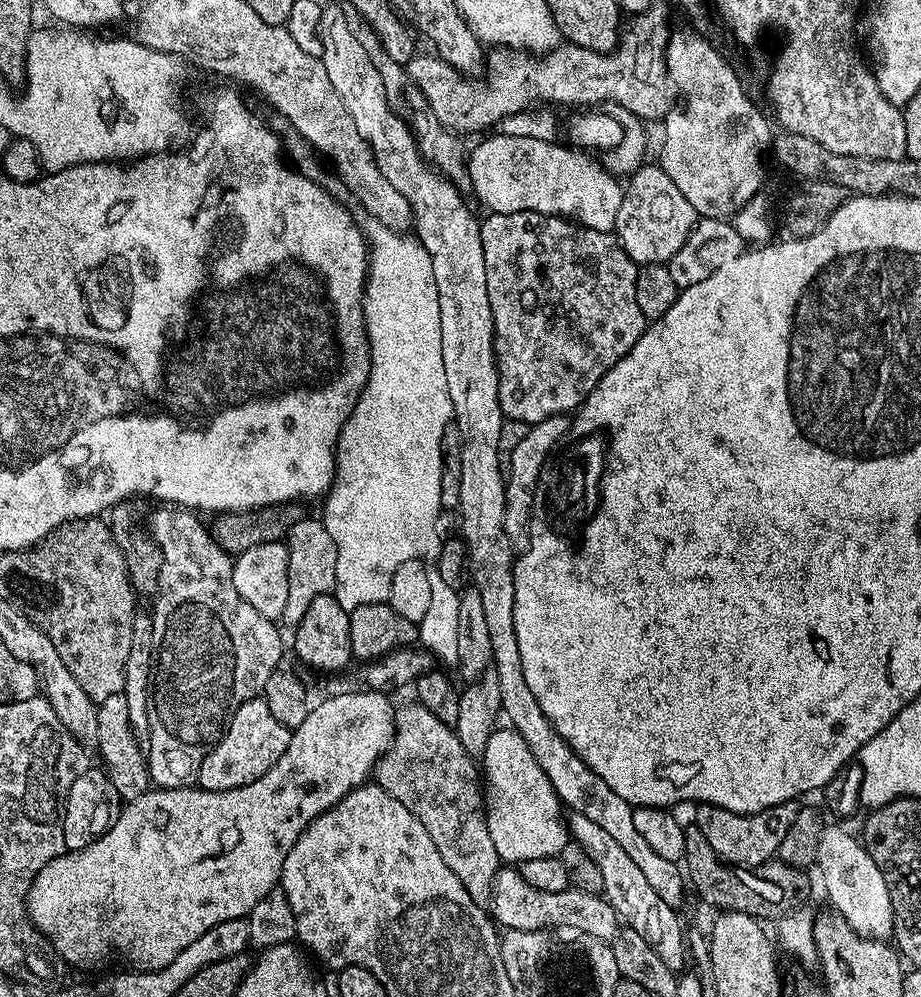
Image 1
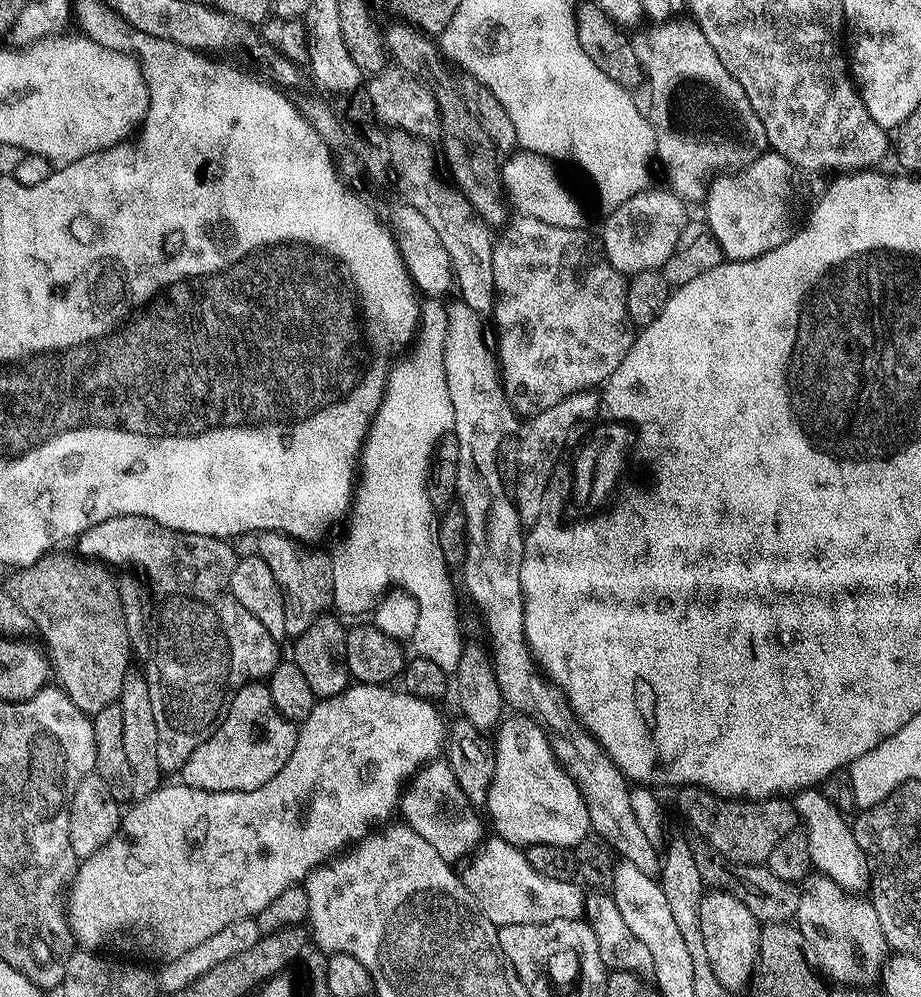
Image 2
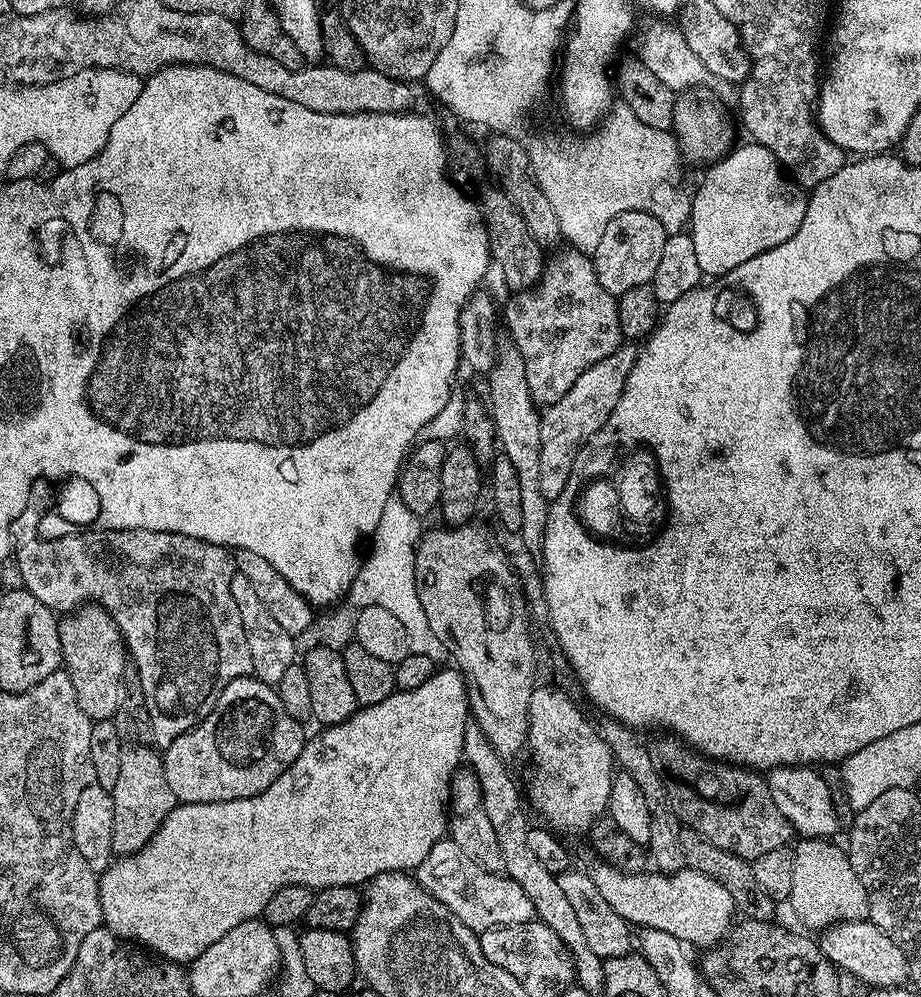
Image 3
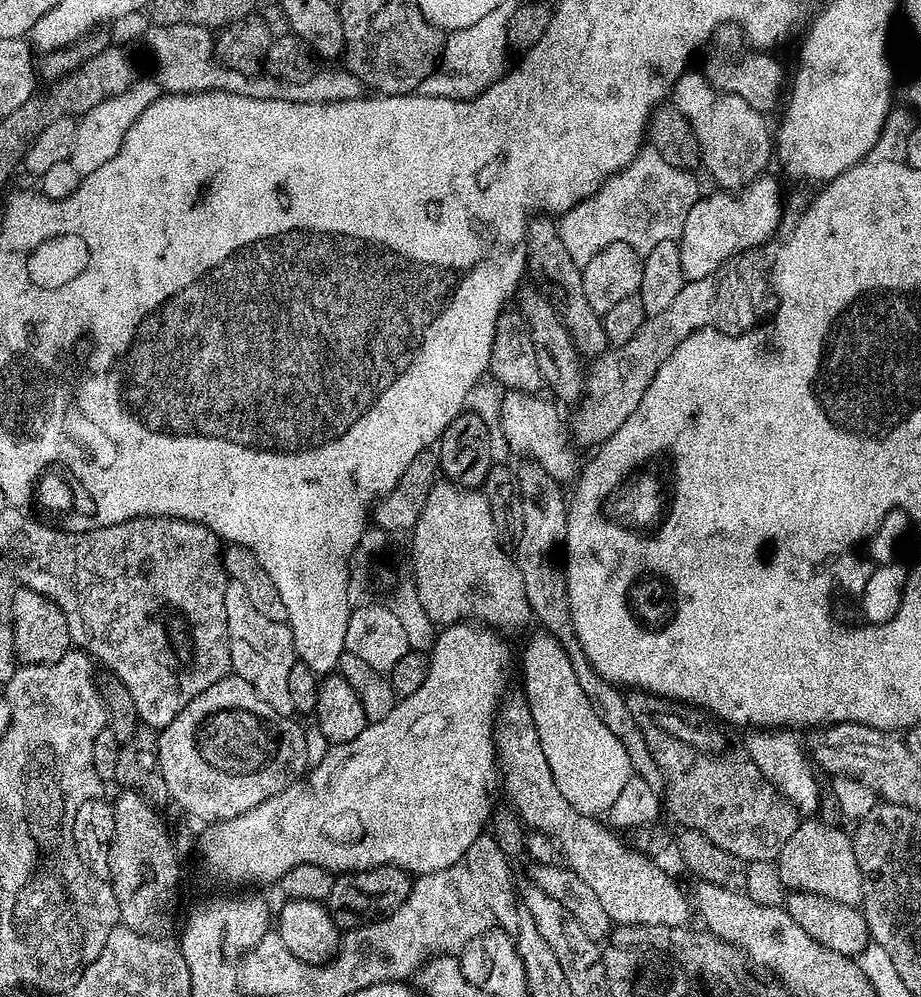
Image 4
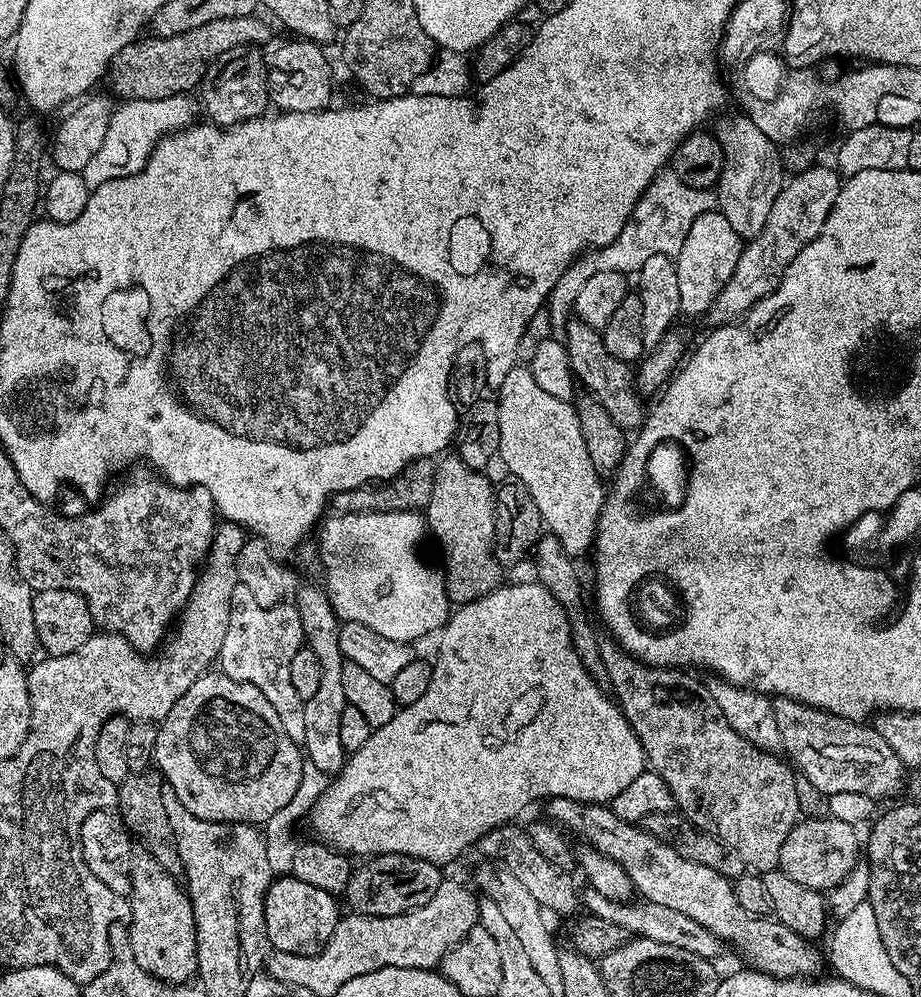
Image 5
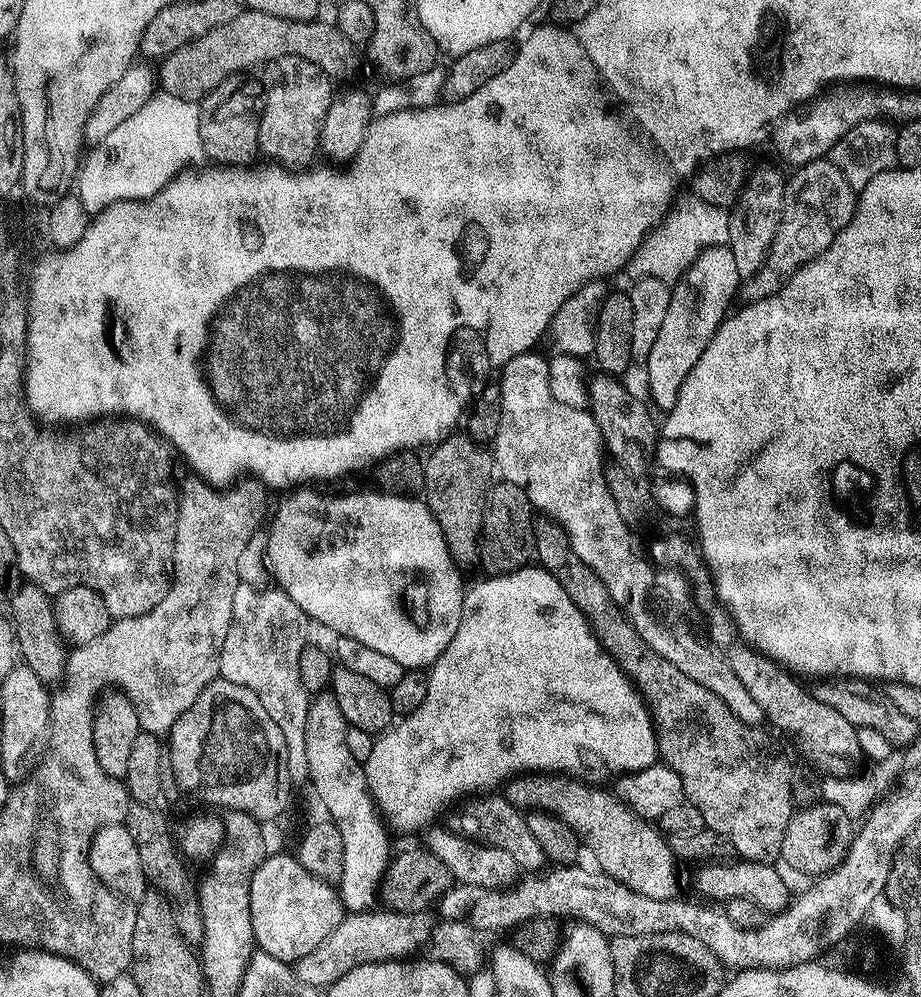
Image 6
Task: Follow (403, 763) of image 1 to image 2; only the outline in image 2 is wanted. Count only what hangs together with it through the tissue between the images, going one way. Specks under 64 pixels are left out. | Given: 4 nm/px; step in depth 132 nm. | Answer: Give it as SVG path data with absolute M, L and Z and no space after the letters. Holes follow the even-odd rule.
M436 762L431 763L413 779L405 789L400 808L402 812L404 810L403 821L407 827L413 828L418 835L426 838L426 842L430 842L430 846L434 846L434 850L438 850L444 860L457 862L462 856L467 857L481 843L482 830L450 768L439 768L438 765Z

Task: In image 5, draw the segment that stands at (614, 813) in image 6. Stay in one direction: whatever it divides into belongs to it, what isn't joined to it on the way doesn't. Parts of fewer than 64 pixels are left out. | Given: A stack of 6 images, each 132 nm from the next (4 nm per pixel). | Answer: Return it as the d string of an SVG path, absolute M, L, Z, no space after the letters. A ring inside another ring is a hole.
M557 796L551 797L547 804L546 816L549 821L563 826L573 837L575 837L574 835L581 836L585 840L583 842L585 845L595 848L606 858L618 862L618 866L622 866L622 870L626 870L633 889L639 895L641 892L644 895L641 897L647 903L667 906L669 910L678 910L682 914L686 914L686 918L694 918L694 922L698 922L698 926L706 926L706 930L710 930L710 934L717 936L725 945L733 944L752 963L749 965L755 971L777 976L779 980L816 978L823 973L820 971L826 968L826 960L821 949L819 952L812 945L815 943L811 939L799 936L798 933L790 930L775 918L750 918L748 912L742 910L732 889L733 881L729 877L720 876L715 870L710 870L707 866L700 865L699 862L690 862L690 858L682 858L682 854L678 854L673 845L658 842L658 838L646 834L643 828L627 824L625 820L618 818L618 814L612 812L611 807L602 804L583 804L577 800L558 798Z

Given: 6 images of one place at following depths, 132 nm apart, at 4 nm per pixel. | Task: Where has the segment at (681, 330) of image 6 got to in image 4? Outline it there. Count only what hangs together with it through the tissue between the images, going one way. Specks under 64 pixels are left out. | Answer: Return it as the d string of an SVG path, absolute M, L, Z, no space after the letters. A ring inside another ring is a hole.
M768 174L758 176L743 191L737 191L735 194L728 190L716 190L713 193L713 196L701 195L700 199L694 202L694 206L690 206L690 214L686 214L686 226L682 226L678 243L685 281L706 278L714 274L740 252L749 252L752 248L767 245L768 239L782 228L782 196L780 200L780 192Z

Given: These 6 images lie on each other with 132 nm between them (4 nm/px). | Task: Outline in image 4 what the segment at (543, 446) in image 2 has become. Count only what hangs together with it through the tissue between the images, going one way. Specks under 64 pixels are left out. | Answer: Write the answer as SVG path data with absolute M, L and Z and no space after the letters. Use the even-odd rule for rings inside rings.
M761 246L752 248L749 252L740 252L724 263L714 274L706 278L687 281L682 286L682 290L678 290L678 298L674 298L674 302L670 302L670 306L666 306L662 314L647 317L642 330L638 330L638 334L634 334L634 338L626 342L626 346L612 348L599 357L593 363L596 365L587 373L584 381L584 394L575 409L577 412L572 424L570 420L571 439L575 443L577 440L582 447L588 448L587 450L595 449L607 442L610 434L614 434L614 430L618 430L618 426L622 426L622 422L626 422L626 418L630 418L630 414L638 410L638 402L642 402L642 396L646 394L654 374L658 374L662 364L674 354L674 350L680 343L690 338L692 332L703 328L717 328L719 332L725 332L728 336L741 336L743 332L749 331L757 323L756 311L759 310L760 303L764 300L764 291L769 291L770 288L772 267L776 261L776 252L770 249L771 247Z

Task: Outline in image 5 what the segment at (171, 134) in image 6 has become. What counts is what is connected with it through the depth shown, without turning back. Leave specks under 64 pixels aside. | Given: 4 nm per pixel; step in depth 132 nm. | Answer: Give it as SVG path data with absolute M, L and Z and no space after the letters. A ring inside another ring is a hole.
M191 95L171 96L157 100L123 101L124 117L115 121L109 131L106 143L100 147L95 160L85 166L82 173L89 189L102 186L102 182L110 182L114 178L126 178L138 174L146 166L150 154L156 148L156 142L170 132L179 132L188 127L198 116L198 104L192 101Z

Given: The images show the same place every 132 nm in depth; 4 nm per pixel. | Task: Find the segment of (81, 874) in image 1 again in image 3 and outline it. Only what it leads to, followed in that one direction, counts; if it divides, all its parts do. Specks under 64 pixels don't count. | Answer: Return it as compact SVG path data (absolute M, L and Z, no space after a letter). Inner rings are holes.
M441 667L430 678L430 682L422 682L414 690L395 691L377 704L365 704L357 707L356 712L346 722L329 724L316 737L305 743L302 754L294 758L294 762L284 771L262 794L250 798L238 798L230 802L210 802L209 804L182 804L170 810L170 814L162 822L162 826L136 852L121 855L113 859L108 869L99 873L100 901L102 902L103 927L119 936L125 942L135 942L141 949L155 954L169 962L181 966L198 958L202 950L207 950L218 942L225 934L230 934L234 926L241 922L263 917L266 902L274 898L282 886L306 886L313 890L333 888L334 886L364 886L373 880L379 872L408 872L415 870L420 863L434 850L439 840L446 836L446 805L449 803L451 778L456 769L461 767L464 759L464 739L466 726L470 723L468 706L468 686L463 676L455 667ZM324 847L332 847L332 856L336 860L307 860L307 856L320 856Z

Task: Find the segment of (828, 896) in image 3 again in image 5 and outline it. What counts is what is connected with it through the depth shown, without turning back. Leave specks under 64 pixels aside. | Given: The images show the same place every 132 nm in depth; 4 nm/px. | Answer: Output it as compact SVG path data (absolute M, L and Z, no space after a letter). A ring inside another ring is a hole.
M829 814L816 816L813 820L801 818L796 821L786 842L782 842L779 871L785 872L794 882L801 886L810 886L810 890L821 894L836 888L854 870L862 856L862 836L859 836L857 825L839 821Z

